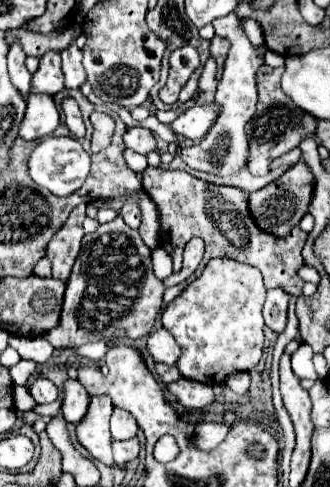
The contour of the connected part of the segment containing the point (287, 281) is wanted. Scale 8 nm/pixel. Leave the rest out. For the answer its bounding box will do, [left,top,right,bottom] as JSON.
[143,168,307,296]

